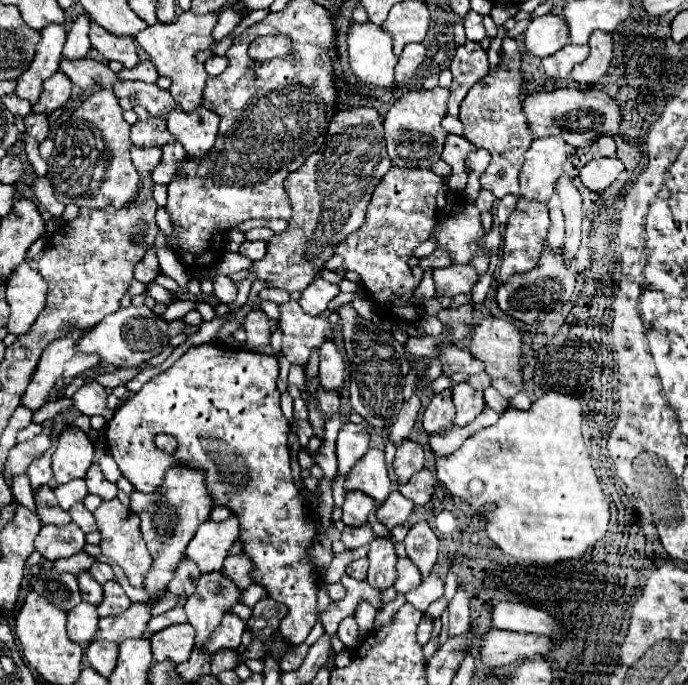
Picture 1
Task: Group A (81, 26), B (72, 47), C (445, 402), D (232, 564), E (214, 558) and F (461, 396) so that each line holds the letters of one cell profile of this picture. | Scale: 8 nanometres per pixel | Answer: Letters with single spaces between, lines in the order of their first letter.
A B
C
D
E
F

